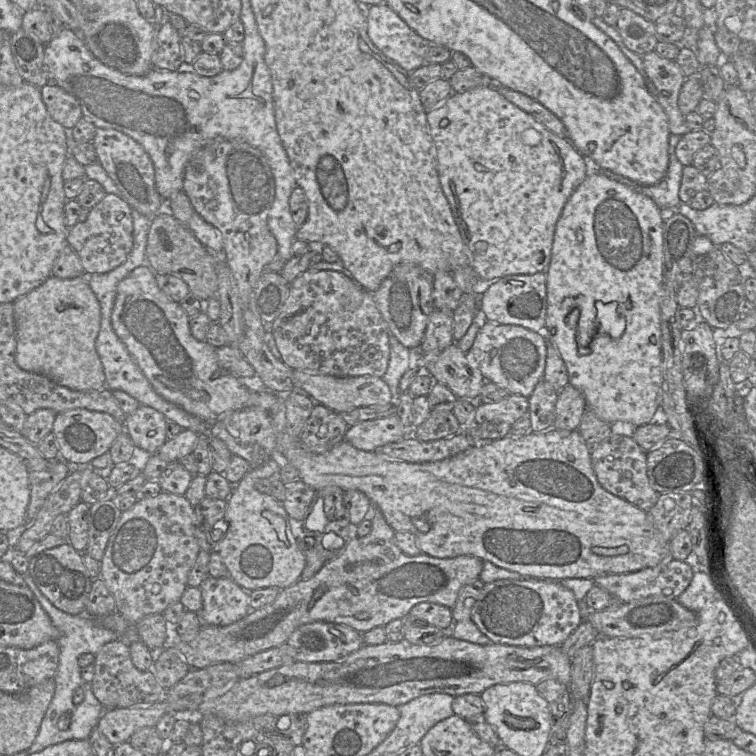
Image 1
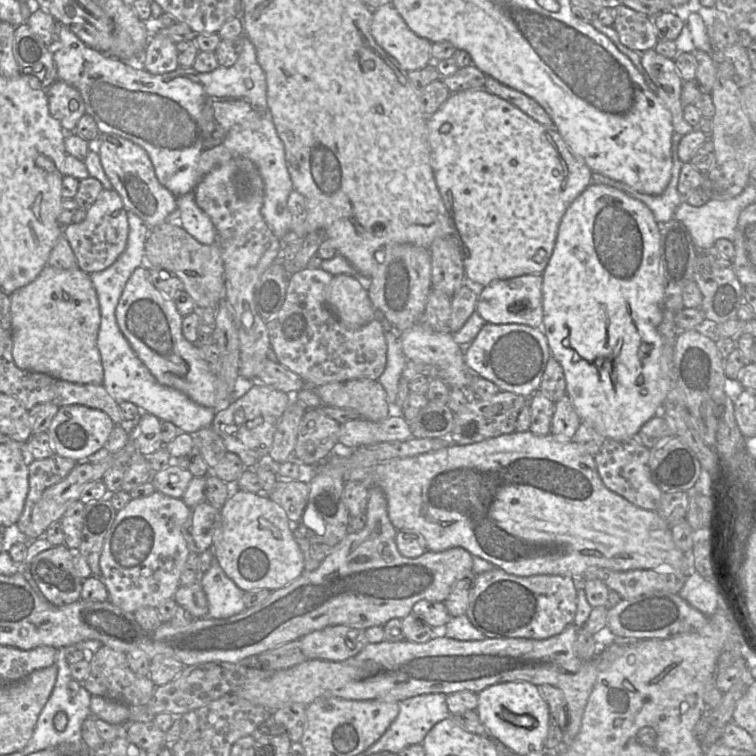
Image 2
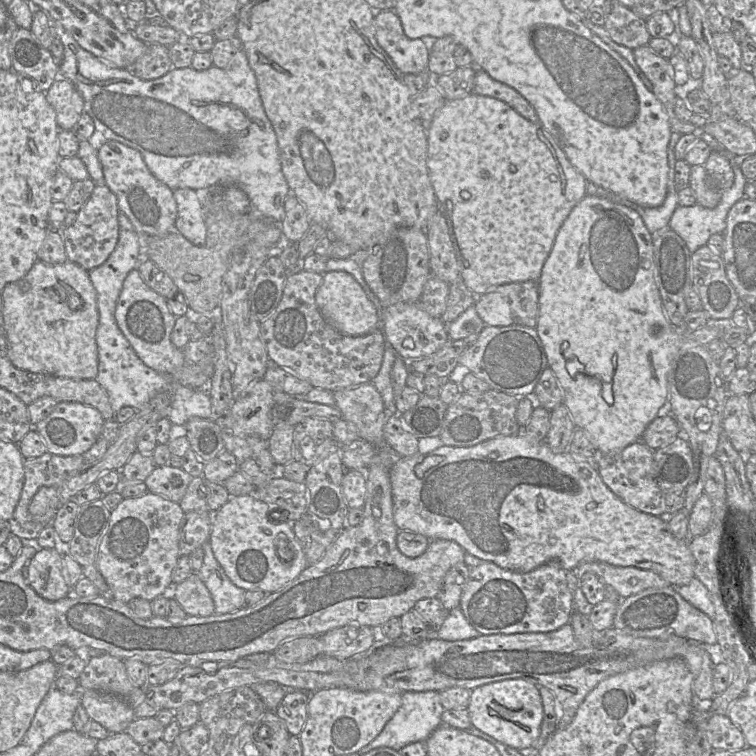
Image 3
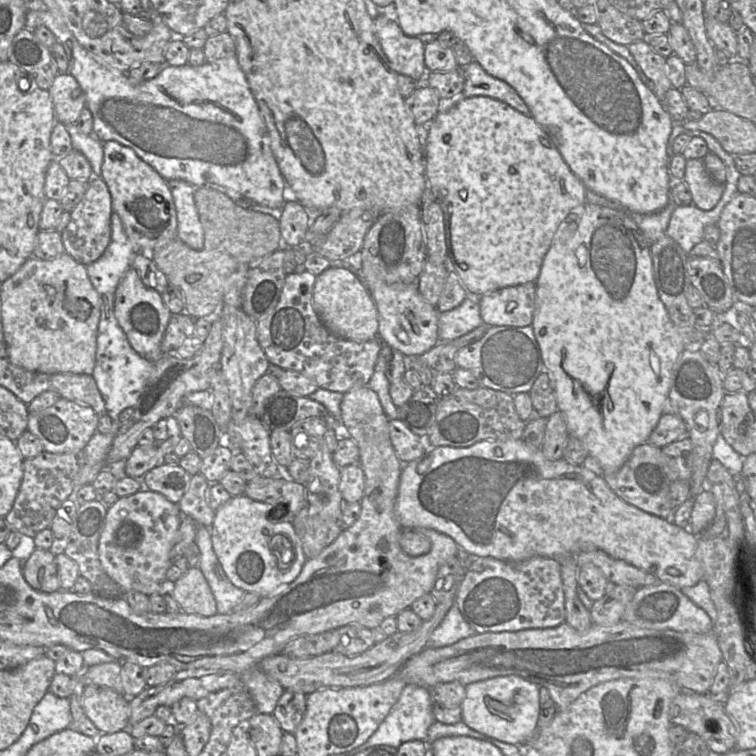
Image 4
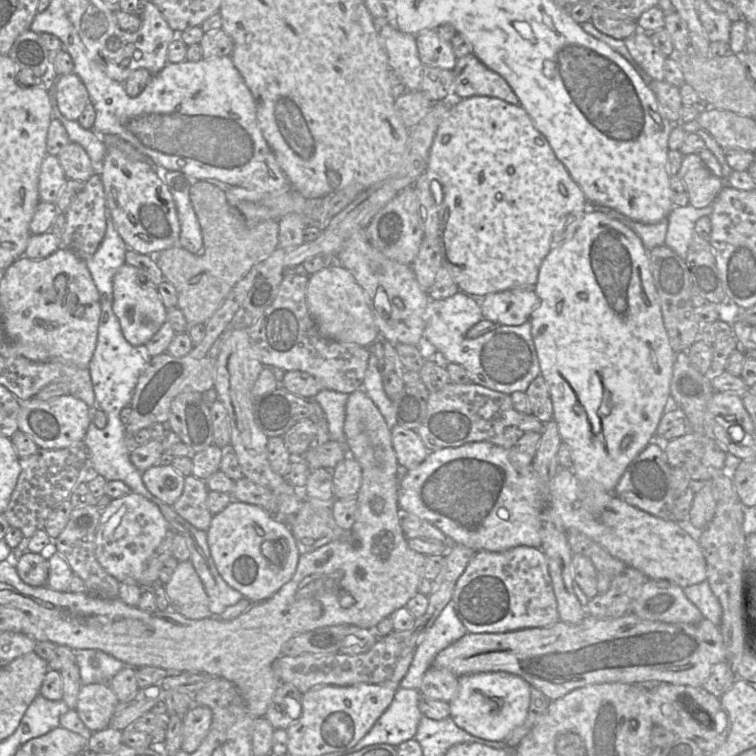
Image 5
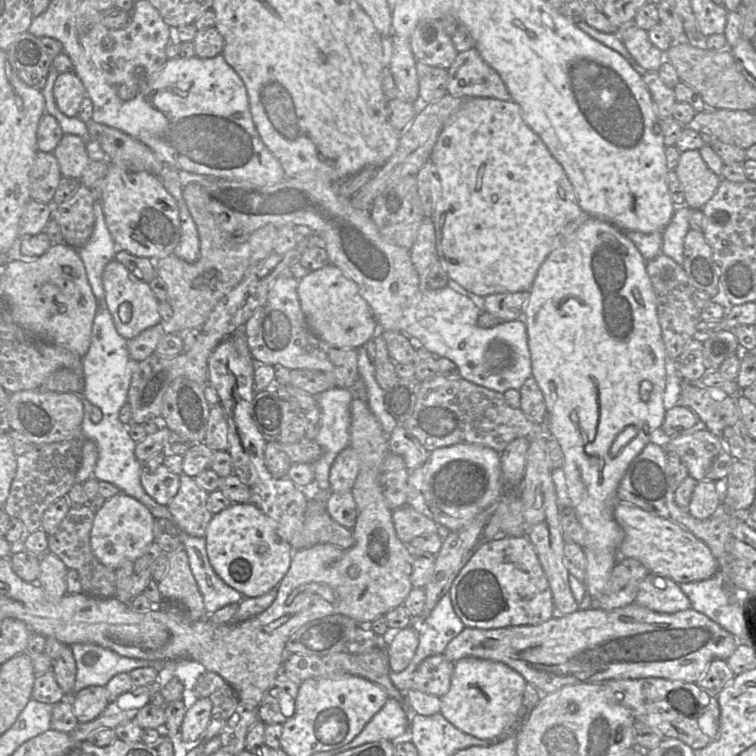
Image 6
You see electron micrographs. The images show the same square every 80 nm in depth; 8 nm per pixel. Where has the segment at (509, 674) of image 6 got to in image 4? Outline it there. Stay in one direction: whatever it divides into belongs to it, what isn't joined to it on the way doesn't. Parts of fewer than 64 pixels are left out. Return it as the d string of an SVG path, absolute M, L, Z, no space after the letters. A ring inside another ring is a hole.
M497 676L465 685L466 696L460 707L462 722L496 740L521 745L537 733L539 685L520 676Z

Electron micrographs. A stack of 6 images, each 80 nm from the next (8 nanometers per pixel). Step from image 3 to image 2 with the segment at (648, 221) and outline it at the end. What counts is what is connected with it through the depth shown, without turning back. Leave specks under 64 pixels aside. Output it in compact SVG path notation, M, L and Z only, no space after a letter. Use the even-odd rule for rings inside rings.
M674 132L672 136L672 172L669 184L665 191L660 195L648 195L635 191L628 185L610 179L598 173L592 173L592 182L594 184L604 184L615 187L629 196L645 203L652 211L658 224L664 224L674 218L677 207L682 202L678 192L678 180L683 163L678 157L678 145L683 135Z

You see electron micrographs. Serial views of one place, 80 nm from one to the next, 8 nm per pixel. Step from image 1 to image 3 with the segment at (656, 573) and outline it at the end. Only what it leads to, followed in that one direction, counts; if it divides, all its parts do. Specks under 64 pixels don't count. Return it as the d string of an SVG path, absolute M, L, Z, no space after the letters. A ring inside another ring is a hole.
M603 562L581 563L577 575L593 573L606 585L612 586L621 598L627 598L649 588L666 588L670 584L658 574L637 567L618 567Z

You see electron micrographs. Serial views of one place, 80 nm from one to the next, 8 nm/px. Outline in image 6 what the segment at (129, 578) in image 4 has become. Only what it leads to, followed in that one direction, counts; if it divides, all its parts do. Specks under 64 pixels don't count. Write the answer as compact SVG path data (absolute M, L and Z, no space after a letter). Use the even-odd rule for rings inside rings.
M118 493L107 499L95 513L91 529L91 549L100 563L116 570L124 561L134 562L154 541L155 517L148 508L135 498Z

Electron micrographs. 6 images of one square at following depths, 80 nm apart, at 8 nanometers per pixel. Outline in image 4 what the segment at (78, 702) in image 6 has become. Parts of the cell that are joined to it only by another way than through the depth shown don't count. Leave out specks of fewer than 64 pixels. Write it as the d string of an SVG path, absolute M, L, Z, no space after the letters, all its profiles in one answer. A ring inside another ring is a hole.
M85 684L82 707L101 734L112 734L129 728L129 700L111 688Z

